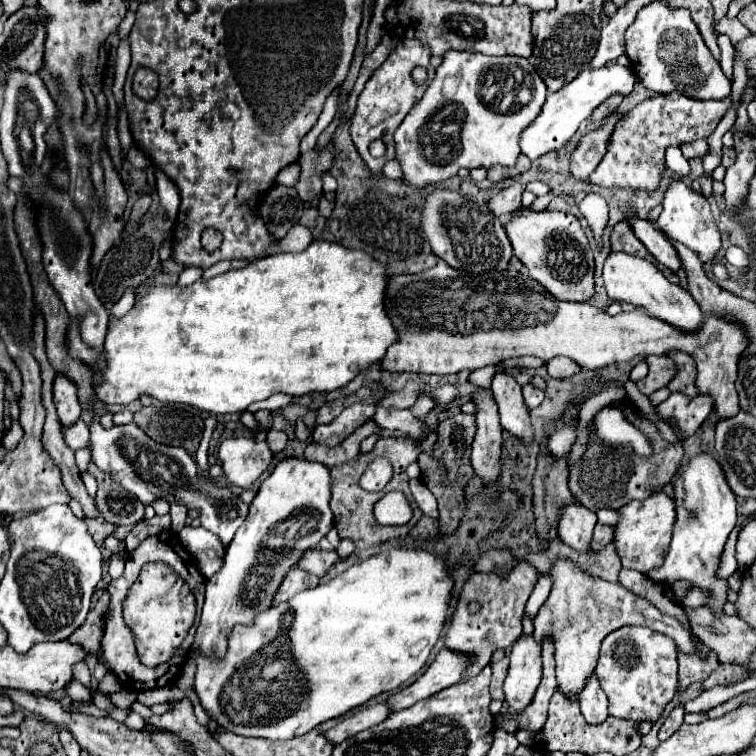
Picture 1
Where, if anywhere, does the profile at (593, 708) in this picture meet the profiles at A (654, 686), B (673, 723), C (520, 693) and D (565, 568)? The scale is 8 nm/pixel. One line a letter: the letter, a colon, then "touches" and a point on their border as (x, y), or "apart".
A: touches (603, 691)
B: apart
C: apart
D: touches (584, 683)

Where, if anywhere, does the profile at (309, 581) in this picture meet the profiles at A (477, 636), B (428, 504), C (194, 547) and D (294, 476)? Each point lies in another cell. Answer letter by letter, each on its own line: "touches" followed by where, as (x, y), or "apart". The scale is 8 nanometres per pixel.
A: apart
B: apart
C: apart
D: touches (281, 584)

